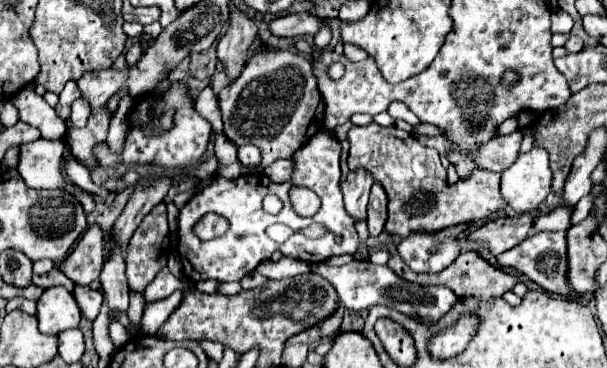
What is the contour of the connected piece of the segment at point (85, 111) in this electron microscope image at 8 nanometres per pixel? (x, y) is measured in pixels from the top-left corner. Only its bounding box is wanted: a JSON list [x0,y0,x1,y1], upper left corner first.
[69,99,89,127]

